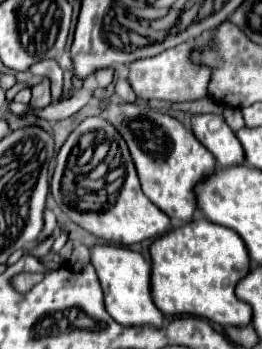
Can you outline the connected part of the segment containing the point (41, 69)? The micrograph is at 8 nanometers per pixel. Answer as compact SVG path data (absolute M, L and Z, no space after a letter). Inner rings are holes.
M38 61L30 67L32 75L48 75L51 81L51 102L58 103L62 99L62 69L56 61Z

